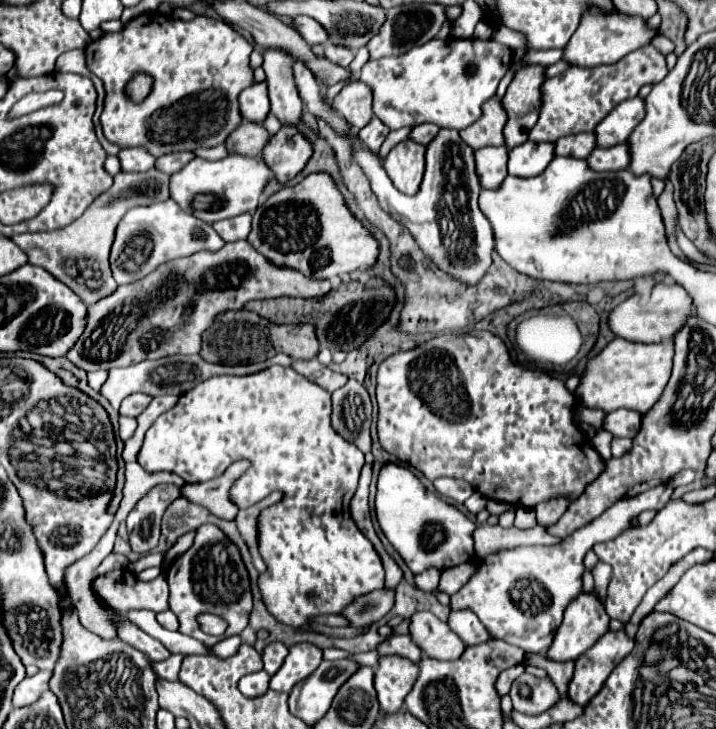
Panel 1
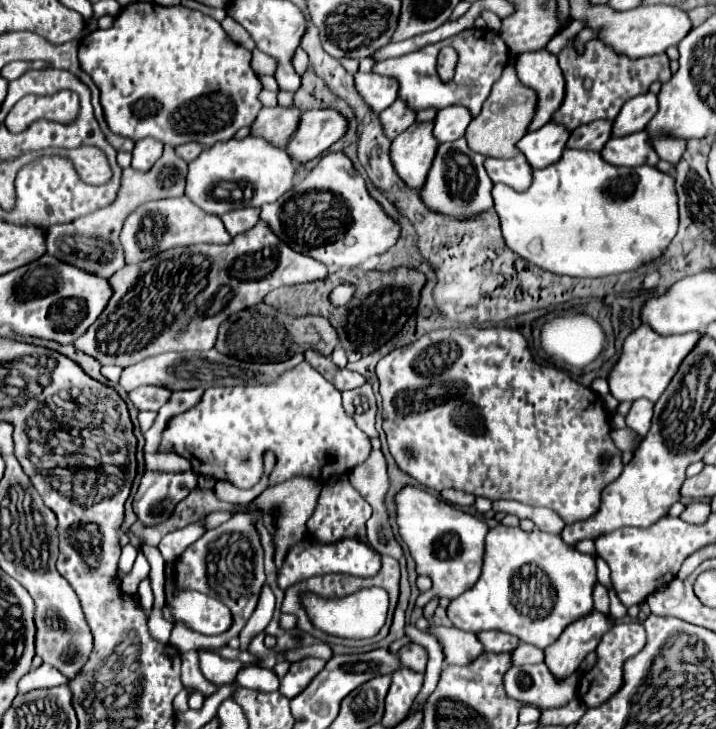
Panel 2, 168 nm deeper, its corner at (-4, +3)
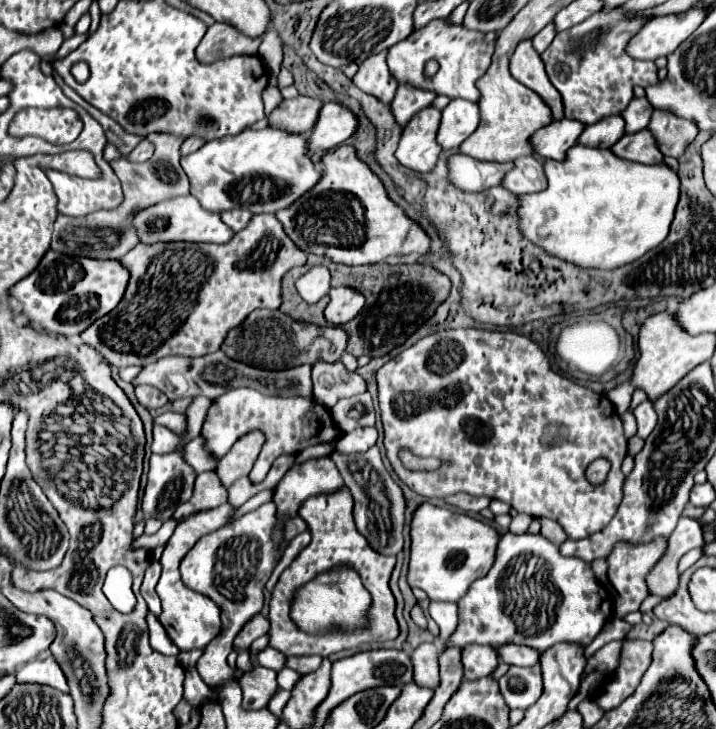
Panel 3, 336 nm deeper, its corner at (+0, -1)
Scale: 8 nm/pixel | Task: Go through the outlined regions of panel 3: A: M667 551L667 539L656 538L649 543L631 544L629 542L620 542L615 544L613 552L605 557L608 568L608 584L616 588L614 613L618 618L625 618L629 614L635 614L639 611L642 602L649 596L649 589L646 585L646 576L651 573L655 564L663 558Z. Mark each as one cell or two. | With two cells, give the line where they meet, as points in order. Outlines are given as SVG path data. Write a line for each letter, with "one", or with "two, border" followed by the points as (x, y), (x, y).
A: one

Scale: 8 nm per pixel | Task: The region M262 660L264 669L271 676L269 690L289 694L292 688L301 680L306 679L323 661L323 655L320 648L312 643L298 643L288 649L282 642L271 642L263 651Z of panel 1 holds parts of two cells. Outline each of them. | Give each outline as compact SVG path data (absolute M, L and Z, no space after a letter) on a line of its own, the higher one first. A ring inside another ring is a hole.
M282 642L269 643L262 654L264 662L263 671L266 671L270 676L274 676L280 667L282 667L288 653L289 649L286 644Z
M298 643L289 649L286 660L274 676L269 690L289 694L301 680L306 679L323 661L320 648L312 643Z

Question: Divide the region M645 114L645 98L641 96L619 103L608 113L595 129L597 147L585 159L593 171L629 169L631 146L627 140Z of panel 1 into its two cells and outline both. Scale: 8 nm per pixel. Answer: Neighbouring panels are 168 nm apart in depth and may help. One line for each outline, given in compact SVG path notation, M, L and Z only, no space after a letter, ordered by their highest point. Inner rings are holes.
M641 96L616 105L595 129L597 147L608 148L627 142L645 114L645 98Z
M624 142L608 148L596 147L585 161L593 171L626 170L631 165L631 146Z

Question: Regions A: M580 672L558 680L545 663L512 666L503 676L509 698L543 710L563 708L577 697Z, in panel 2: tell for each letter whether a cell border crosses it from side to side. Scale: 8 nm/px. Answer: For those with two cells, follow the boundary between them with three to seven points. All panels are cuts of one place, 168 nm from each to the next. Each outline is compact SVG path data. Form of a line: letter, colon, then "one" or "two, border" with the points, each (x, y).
A: one

